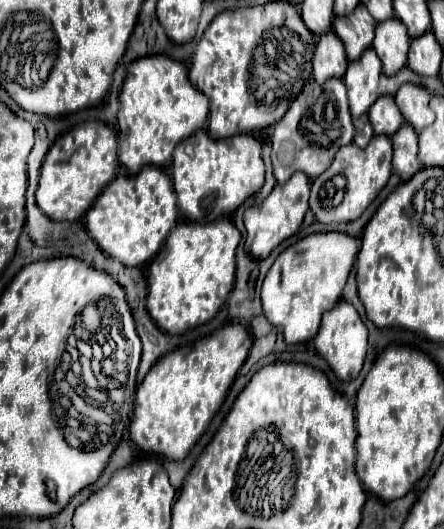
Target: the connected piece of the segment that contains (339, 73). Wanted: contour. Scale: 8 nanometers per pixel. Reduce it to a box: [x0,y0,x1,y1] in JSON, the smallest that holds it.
[313,32,347,84]

